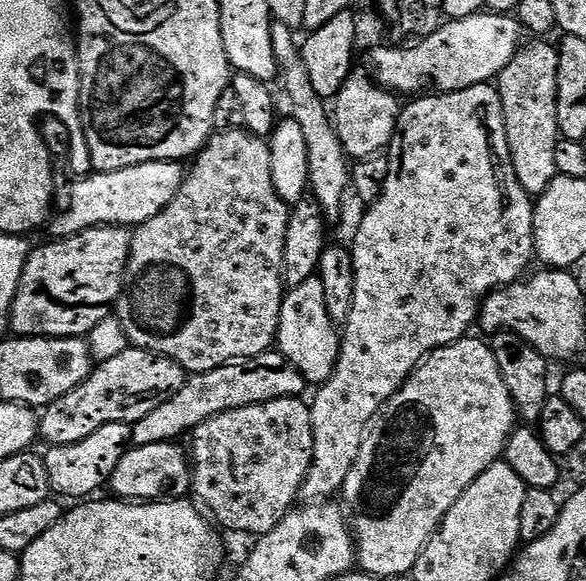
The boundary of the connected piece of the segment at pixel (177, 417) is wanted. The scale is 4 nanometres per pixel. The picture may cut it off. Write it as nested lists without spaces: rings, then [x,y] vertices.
[[[270,349],[246,359],[234,359],[232,363],[205,371],[202,375],[190,374],[182,387],[159,405],[159,409],[151,409],[147,417],[139,420],[135,425],[135,439],[137,443],[177,441],[180,435],[188,436],[201,423],[216,415],[272,399],[295,399],[304,396],[305,390],[305,378],[276,350]]]

